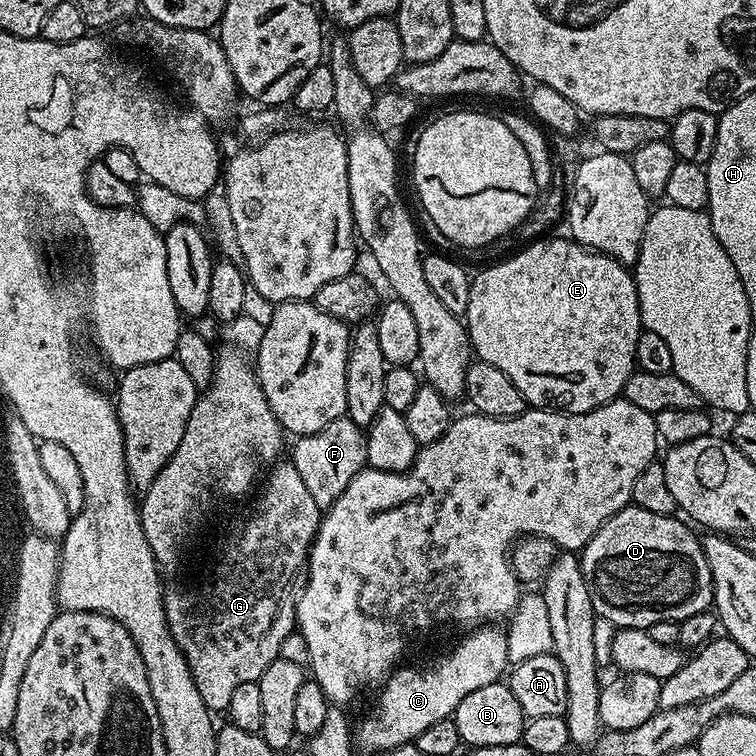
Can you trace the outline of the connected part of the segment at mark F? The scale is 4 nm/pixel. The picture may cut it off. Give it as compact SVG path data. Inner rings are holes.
M347 415L339 416L330 426L314 434L295 437L290 463L298 470L302 483L321 510L327 510L350 486L350 482L366 467L366 432Z

